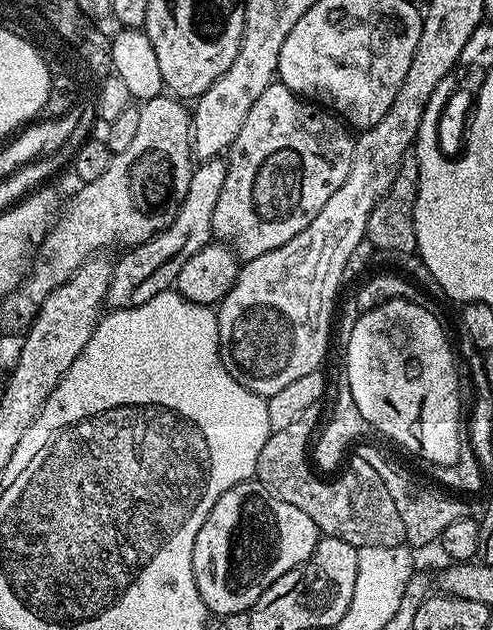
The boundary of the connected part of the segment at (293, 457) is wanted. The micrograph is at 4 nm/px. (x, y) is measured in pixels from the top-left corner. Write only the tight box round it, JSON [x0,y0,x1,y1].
[256,405,406,549]

